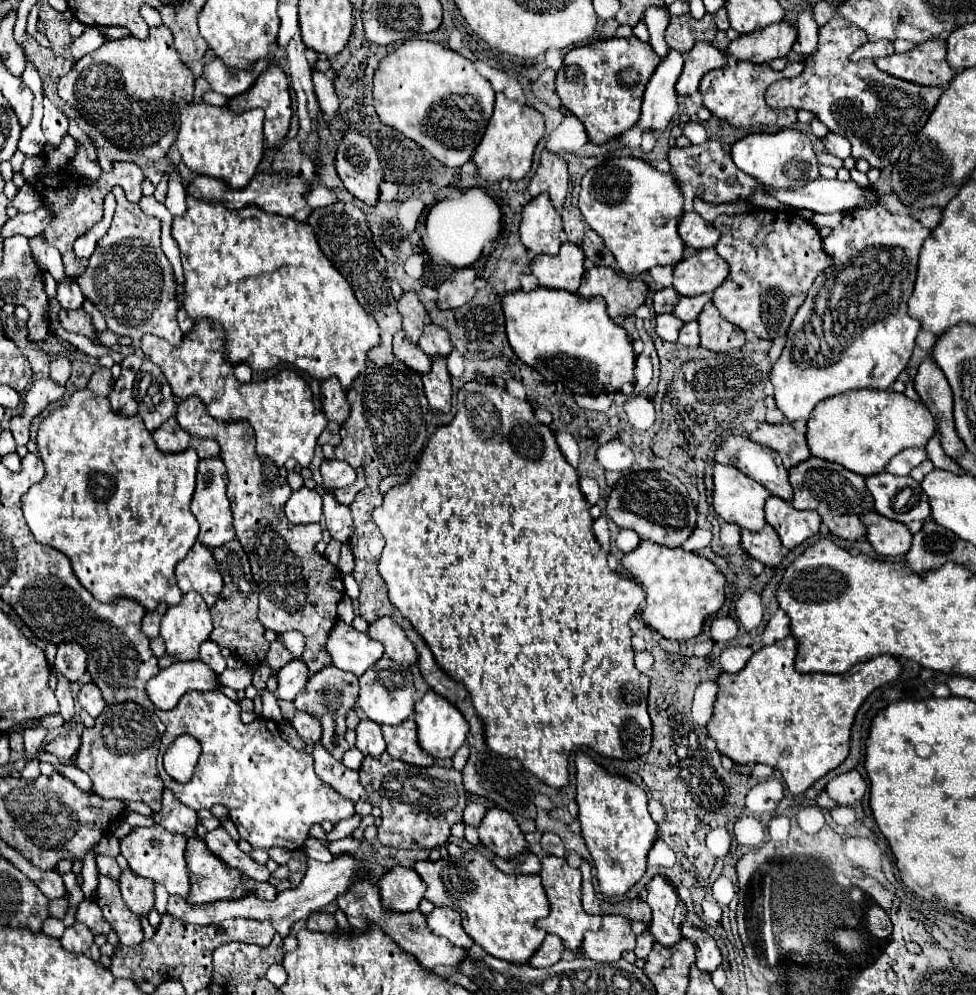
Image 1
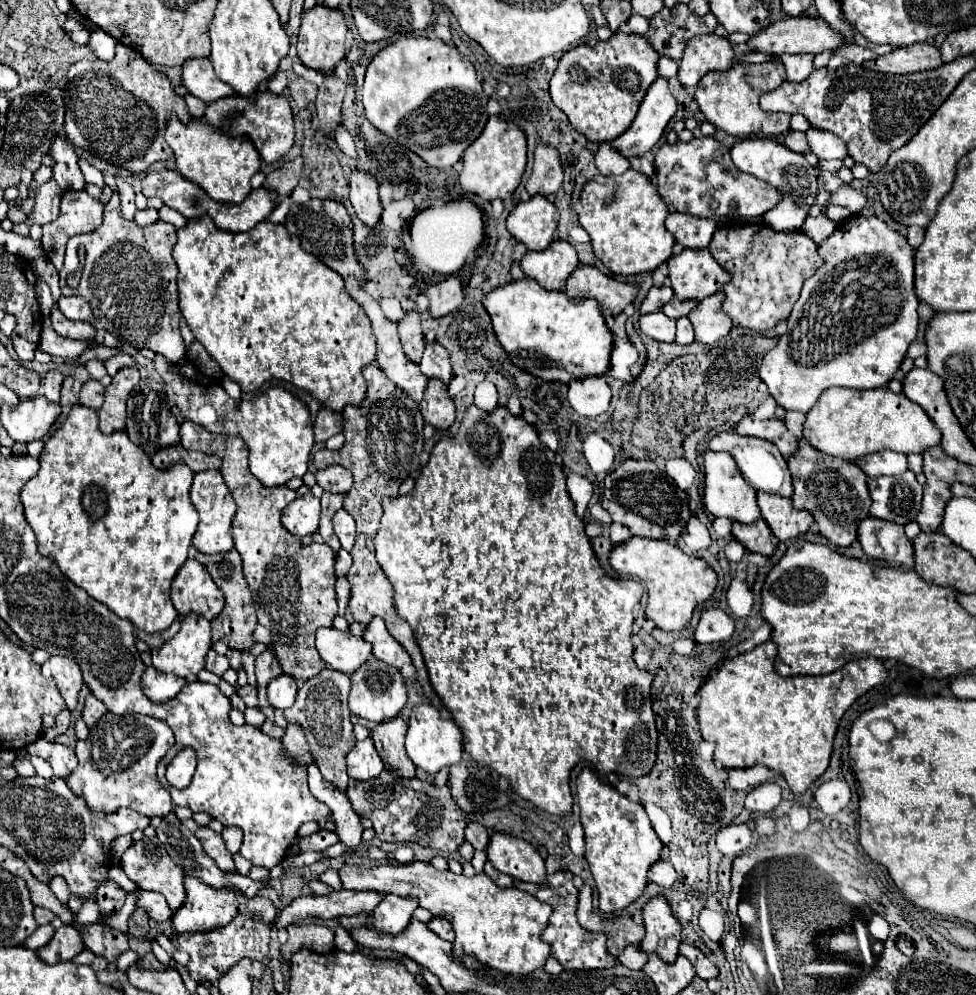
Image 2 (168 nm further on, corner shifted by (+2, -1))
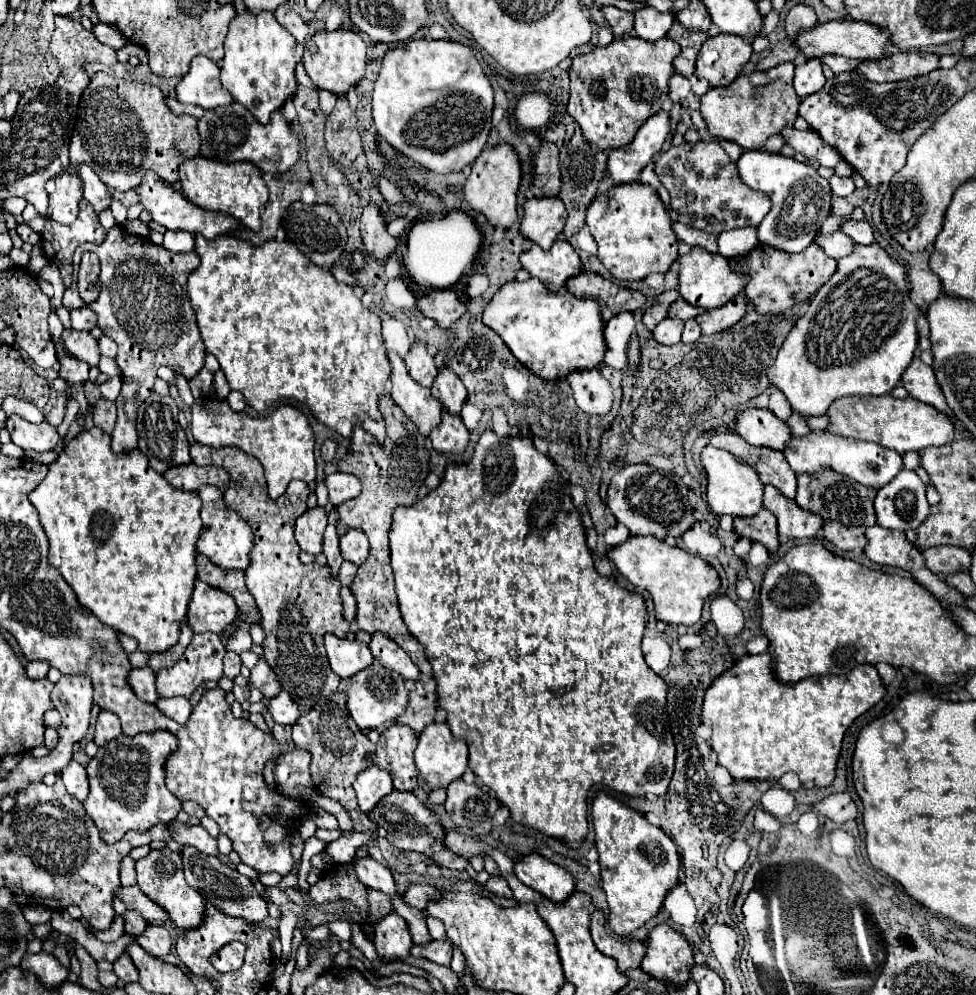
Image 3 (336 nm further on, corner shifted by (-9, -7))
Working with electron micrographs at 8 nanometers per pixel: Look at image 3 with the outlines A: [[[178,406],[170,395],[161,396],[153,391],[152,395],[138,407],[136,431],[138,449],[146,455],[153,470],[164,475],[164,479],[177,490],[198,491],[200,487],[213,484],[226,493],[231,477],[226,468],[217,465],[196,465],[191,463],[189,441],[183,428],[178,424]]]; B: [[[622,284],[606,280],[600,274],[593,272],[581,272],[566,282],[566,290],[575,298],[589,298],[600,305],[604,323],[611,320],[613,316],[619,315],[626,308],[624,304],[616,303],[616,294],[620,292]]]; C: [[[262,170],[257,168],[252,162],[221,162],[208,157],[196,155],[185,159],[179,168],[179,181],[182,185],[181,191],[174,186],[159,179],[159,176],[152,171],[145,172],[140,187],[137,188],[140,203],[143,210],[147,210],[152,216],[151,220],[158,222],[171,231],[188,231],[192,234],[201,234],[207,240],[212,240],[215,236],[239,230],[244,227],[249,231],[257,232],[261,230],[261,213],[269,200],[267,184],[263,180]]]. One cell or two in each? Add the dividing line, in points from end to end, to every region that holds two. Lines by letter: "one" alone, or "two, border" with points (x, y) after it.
A: two, border (190, 463), (169, 467), (162, 473)
B: one
C: two, border (181, 191), (197, 206), (206, 210), (225, 212), (242, 226)

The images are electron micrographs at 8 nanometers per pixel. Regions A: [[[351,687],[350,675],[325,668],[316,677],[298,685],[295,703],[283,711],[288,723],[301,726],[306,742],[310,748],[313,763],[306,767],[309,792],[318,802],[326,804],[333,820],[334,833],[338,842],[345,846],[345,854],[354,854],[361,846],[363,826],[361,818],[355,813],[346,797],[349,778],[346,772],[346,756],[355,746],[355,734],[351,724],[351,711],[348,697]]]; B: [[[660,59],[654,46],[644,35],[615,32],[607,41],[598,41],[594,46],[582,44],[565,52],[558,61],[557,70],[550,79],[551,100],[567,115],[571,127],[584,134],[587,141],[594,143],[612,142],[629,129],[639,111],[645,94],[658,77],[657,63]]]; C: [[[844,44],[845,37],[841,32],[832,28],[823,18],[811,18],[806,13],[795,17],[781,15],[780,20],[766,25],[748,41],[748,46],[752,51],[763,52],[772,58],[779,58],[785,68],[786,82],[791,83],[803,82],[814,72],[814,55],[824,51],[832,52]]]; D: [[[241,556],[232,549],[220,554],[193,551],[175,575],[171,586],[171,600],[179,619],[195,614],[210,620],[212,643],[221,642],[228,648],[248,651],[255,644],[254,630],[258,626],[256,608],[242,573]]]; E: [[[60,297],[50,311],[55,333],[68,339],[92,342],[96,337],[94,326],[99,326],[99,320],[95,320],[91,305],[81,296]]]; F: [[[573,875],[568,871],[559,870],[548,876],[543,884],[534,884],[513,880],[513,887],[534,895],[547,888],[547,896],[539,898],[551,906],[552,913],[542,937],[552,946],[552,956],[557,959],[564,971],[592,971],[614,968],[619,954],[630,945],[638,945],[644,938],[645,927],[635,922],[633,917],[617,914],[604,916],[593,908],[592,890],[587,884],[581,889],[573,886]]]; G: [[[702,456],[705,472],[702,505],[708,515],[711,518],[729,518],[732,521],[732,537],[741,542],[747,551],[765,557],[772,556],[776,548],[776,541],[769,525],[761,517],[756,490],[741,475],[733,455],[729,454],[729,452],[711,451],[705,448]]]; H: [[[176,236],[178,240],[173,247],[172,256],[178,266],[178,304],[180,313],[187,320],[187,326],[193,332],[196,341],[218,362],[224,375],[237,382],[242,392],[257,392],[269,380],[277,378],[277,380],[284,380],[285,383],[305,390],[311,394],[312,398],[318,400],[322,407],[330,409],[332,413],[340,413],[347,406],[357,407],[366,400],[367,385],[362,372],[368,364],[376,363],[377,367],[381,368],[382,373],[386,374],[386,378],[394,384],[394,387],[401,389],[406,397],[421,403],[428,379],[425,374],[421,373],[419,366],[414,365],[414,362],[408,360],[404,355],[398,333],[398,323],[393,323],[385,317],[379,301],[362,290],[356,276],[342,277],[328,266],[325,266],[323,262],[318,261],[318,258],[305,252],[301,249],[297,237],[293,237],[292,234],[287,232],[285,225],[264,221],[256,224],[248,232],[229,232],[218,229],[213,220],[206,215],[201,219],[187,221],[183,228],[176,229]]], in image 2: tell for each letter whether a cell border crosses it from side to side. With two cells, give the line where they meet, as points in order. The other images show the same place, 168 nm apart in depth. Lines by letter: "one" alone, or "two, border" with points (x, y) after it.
A: two, border (313, 762), (327, 781), (335, 788), (344, 791)
B: one
C: two, border (814, 54), (808, 52), (786, 52), (778, 57)
D: two, border (191, 556), (206, 569), (224, 598), (222, 609), (210, 620)
E: two, border (56, 304), (58, 309), (69, 319), (88, 321), (93, 326)
F: two, border (578, 890), (575, 909), (578, 923), (589, 932), (602, 935), (605, 948), (616, 958)
G: two, border (760, 517), (752, 522), (732, 521)
H: two, border (344, 277), (344, 289), (360, 305), (369, 320), (369, 325), (375, 339), (376, 362)

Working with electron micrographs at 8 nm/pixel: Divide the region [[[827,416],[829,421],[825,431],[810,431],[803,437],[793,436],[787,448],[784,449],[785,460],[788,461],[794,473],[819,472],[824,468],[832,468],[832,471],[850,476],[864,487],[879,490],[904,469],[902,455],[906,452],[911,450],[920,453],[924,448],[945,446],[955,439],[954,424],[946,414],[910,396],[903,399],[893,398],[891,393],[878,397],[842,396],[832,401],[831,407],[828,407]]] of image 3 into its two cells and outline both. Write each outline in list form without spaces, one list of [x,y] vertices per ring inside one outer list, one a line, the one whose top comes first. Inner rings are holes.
[[[891,393],[882,396],[842,396],[828,407],[828,425],[825,431],[843,438],[872,442],[904,455],[908,451],[921,452],[931,446],[951,444],[954,438],[952,420],[929,404],[910,396],[893,398]]]
[[[810,431],[807,436],[793,436],[784,449],[785,460],[794,473],[811,473],[832,468],[840,475],[850,476],[864,487],[879,490],[892,481],[900,470],[904,469],[902,455],[872,442],[863,442],[852,438],[843,438],[827,431]]]

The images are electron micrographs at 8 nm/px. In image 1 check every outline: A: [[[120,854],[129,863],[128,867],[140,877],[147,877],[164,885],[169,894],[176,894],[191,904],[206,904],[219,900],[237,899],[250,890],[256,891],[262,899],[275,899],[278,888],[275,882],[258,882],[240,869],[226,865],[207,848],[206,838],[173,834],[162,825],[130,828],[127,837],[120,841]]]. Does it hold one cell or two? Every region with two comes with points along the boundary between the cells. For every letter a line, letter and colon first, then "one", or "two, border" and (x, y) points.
A: two, border (187, 838), (185, 841), (185, 859), (190, 879), (190, 890), (186, 898)

